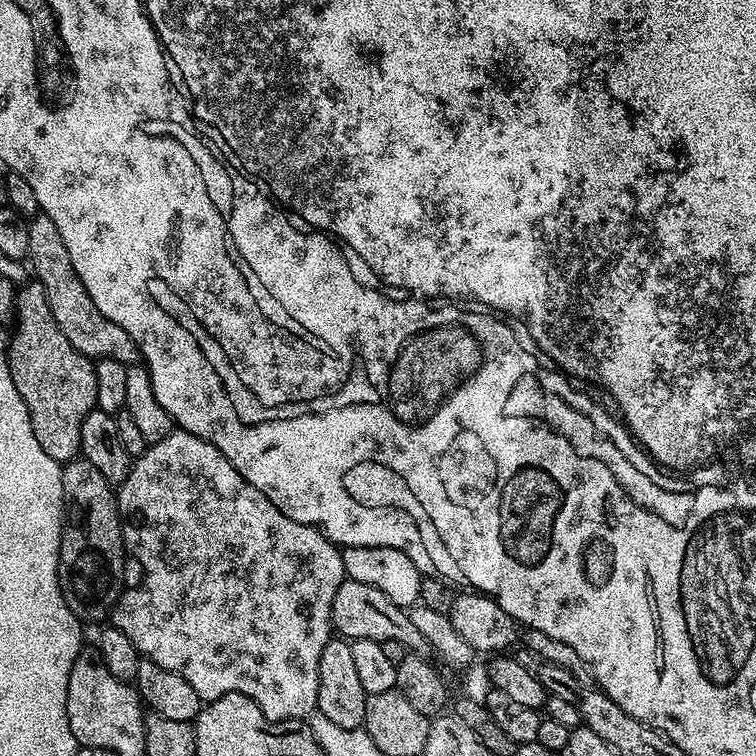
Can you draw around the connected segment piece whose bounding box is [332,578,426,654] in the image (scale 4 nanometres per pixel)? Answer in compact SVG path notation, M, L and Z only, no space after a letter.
M345 578L338 586L338 594L334 594L332 607L332 627L343 639L354 640L393 640L402 642L409 653L420 654L426 645L422 634L418 634L418 626L410 622L407 611L398 607L382 590L374 590L374 586L366 586L366 582L354 582Z

